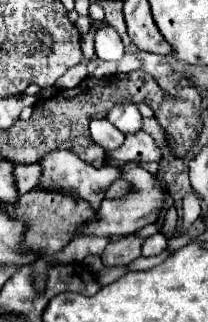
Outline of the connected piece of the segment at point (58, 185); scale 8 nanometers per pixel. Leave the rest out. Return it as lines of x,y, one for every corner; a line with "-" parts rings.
52,151
46,155
46,159
42,161
42,181
40,181
40,187
42,189
54,189
54,191
62,191
66,195
74,195
74,197
82,197
86,199
94,209
100,207
102,199
104,199
104,193
106,189
116,181
120,179
122,171
118,167
110,167
110,165
104,165
100,169
84,163
80,157
76,157
74,153
70,151

